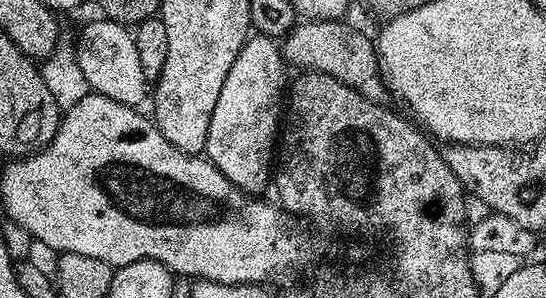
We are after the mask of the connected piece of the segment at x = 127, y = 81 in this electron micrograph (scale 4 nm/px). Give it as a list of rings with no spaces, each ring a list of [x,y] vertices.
[[[105,18],[97,19],[83,26],[76,47],[80,70],[87,78],[90,92],[98,92],[121,104],[141,105],[141,100],[148,96],[148,81],[140,66],[140,54],[136,54],[133,31],[127,25]]]

